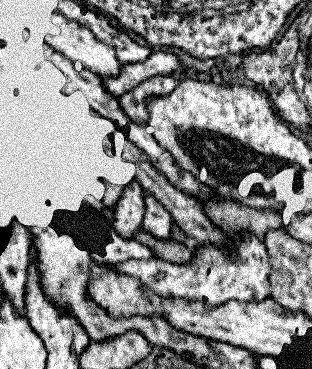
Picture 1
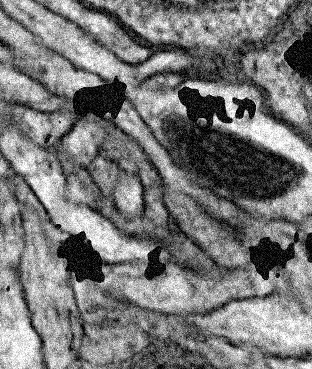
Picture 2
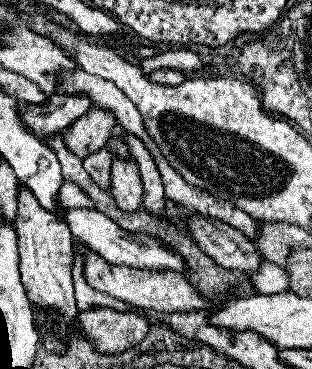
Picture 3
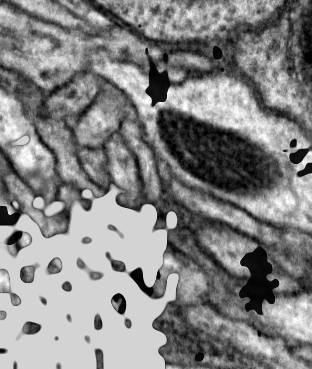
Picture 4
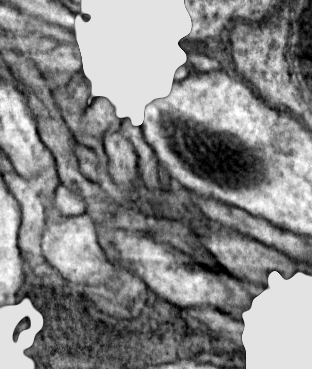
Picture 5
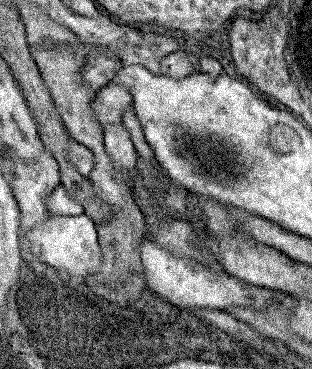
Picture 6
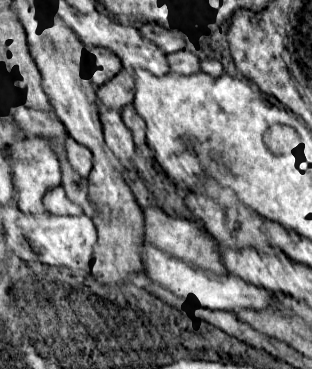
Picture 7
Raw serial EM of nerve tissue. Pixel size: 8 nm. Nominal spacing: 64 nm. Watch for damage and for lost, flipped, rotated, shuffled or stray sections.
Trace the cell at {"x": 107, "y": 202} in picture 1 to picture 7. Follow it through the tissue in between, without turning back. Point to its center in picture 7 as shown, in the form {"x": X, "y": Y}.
{"x": 82, "y": 161}

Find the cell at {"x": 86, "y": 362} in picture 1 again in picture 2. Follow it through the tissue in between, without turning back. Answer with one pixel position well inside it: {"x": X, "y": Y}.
{"x": 114, "y": 343}

